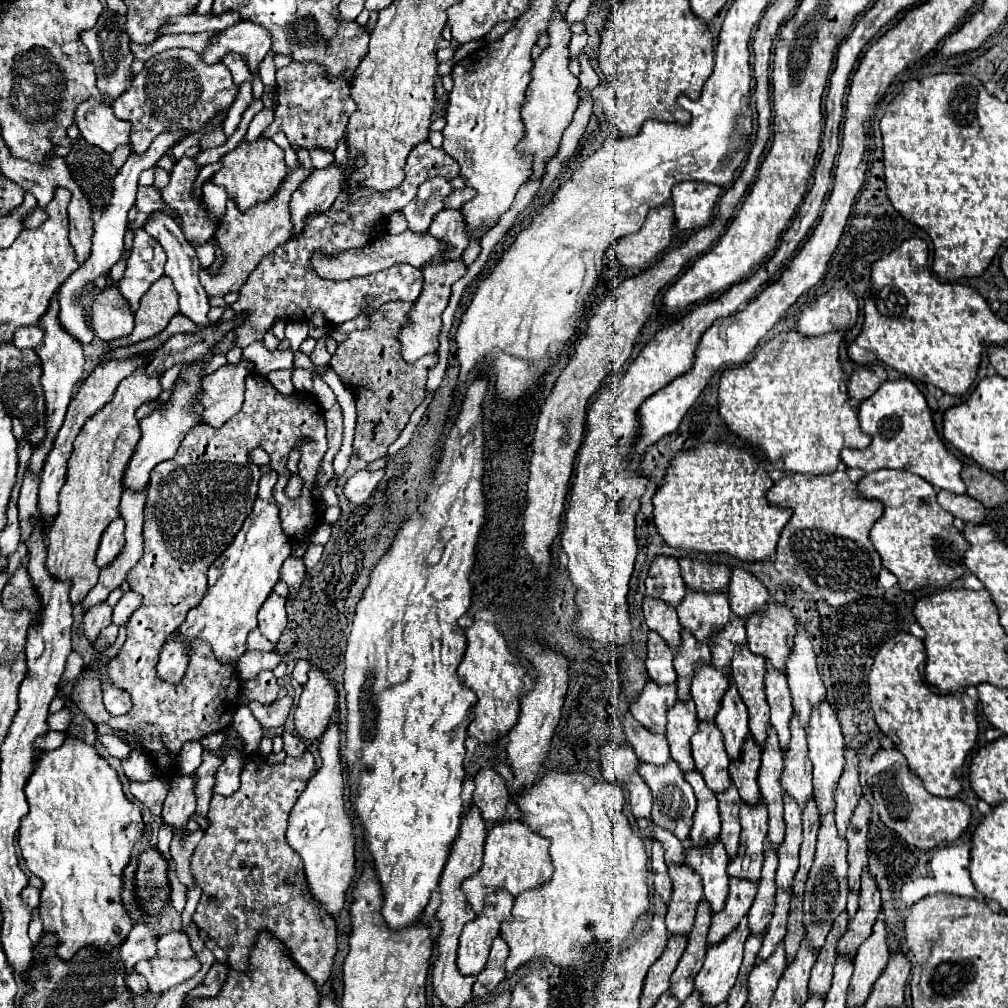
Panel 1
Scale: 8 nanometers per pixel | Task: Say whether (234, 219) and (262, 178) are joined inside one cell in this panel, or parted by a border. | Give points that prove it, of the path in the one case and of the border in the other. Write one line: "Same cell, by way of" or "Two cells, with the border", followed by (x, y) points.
Two cells, with the border (230, 199), (234, 200), (242, 211), (247, 211), (256, 203), (270, 199), (280, 188), (289, 170)

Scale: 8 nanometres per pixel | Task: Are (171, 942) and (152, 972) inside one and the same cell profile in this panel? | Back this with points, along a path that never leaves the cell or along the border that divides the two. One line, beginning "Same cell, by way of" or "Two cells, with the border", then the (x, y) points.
Two cells, with the border (156, 957), (157, 959), (175, 960), (186, 960), (195, 957)

